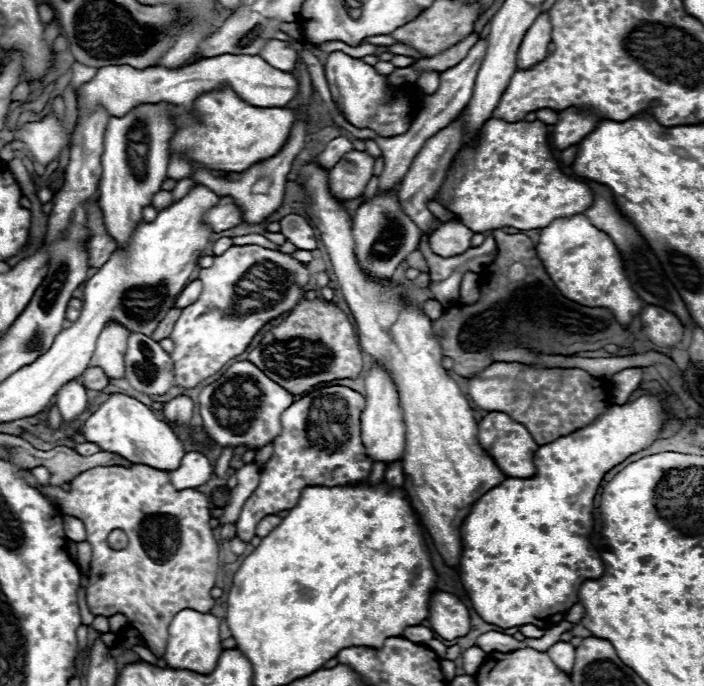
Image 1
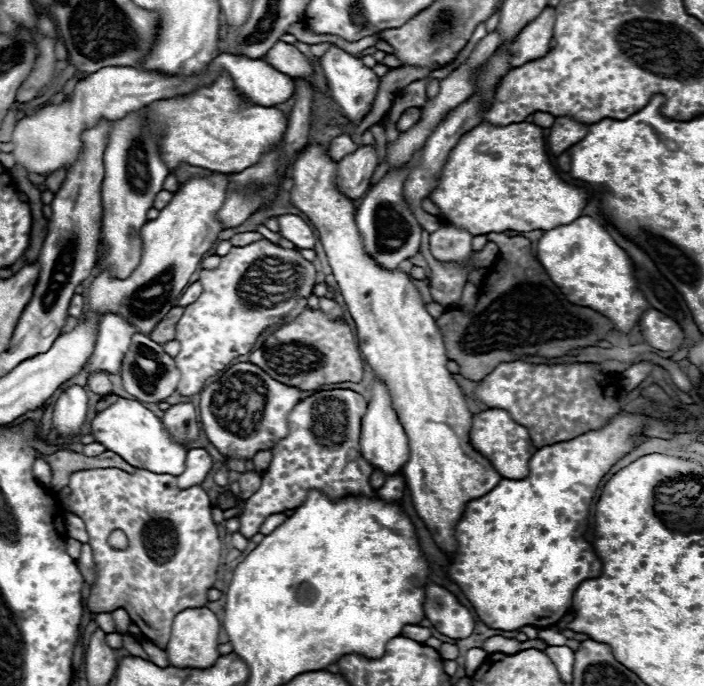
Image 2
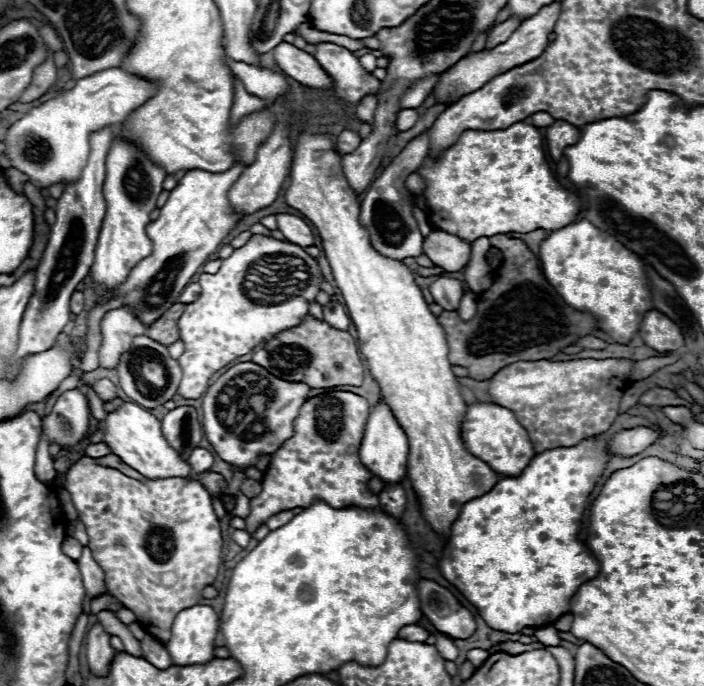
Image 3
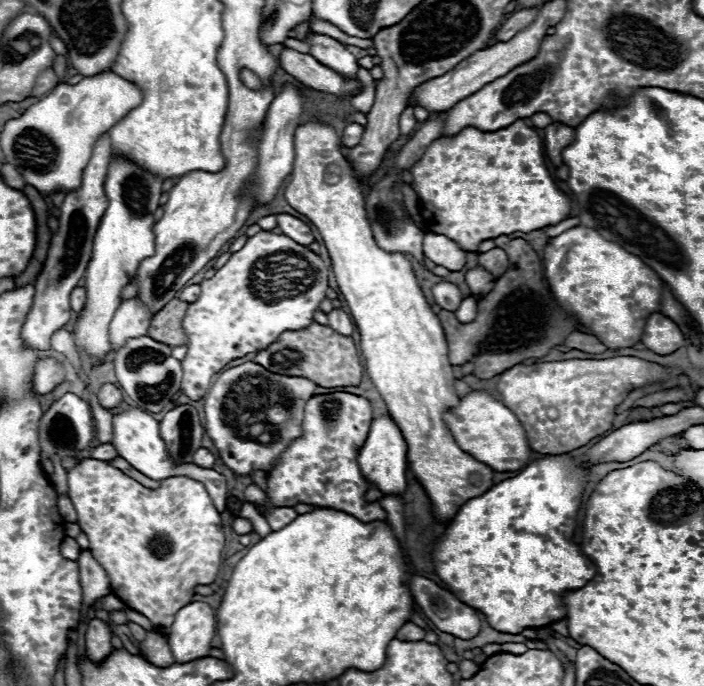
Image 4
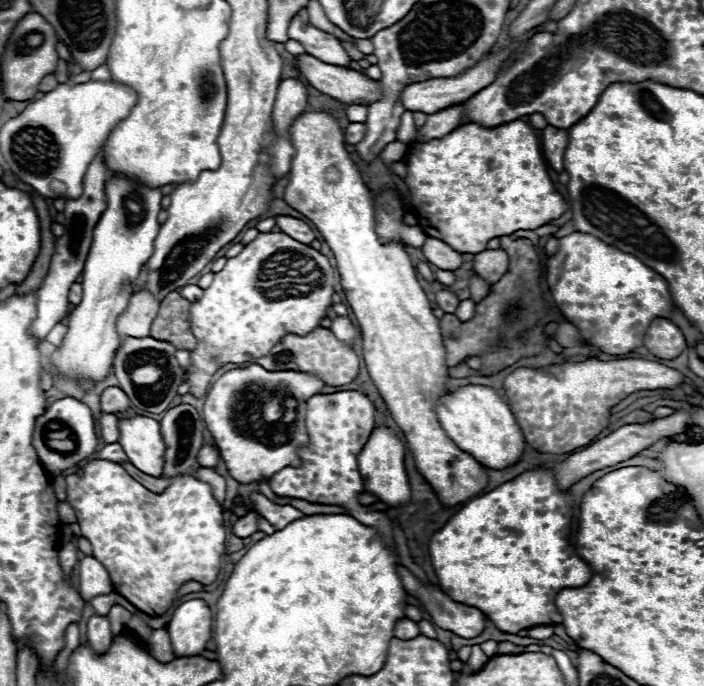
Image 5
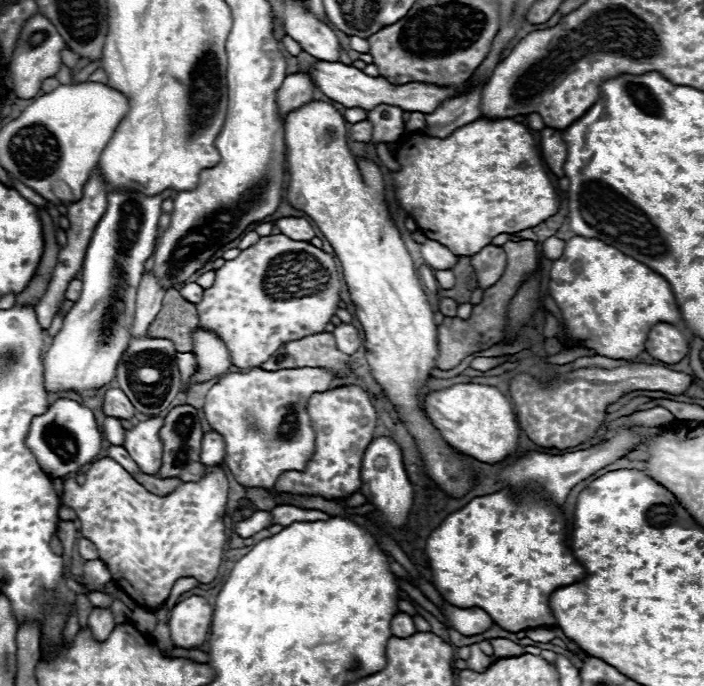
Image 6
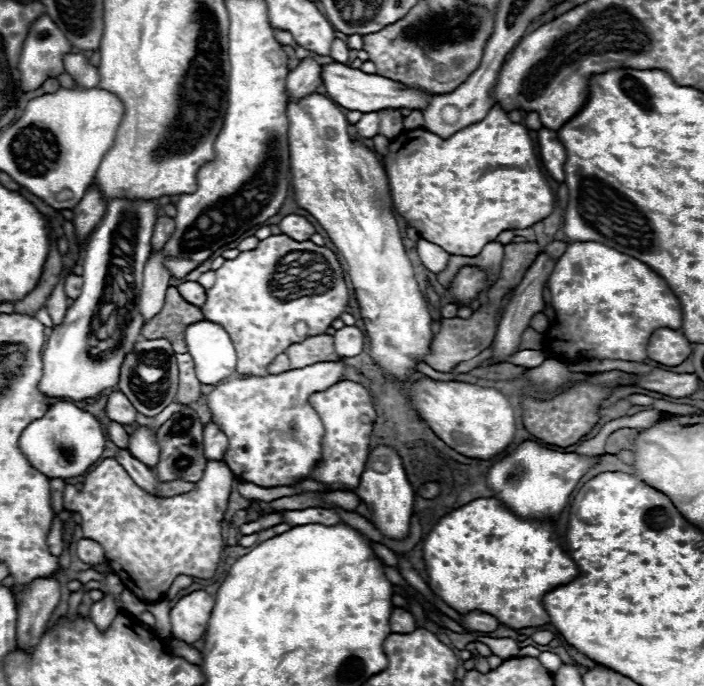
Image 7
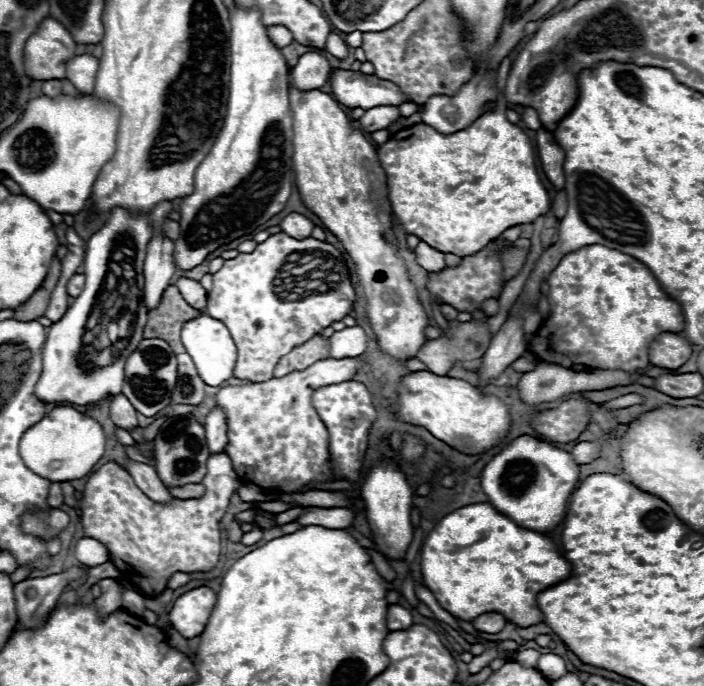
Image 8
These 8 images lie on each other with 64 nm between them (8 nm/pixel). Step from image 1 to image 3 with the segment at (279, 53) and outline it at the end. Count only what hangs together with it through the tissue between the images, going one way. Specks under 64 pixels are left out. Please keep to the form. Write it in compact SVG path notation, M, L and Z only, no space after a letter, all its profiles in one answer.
M280 42L274 50L276 64L294 80L310 88L334 88L334 80L324 72L312 54L298 50L288 42Z

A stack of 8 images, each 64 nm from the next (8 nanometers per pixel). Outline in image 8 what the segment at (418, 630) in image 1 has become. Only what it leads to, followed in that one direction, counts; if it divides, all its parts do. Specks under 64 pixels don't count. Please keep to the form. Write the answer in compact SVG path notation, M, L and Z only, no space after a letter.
M390 604L386 612L388 630L406 630L412 626L412 614L400 604Z

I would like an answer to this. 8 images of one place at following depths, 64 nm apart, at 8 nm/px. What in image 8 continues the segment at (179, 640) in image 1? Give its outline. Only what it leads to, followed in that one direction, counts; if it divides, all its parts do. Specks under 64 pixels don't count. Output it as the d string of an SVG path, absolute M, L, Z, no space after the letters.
M200 586L184 592L172 604L168 618L184 638L194 638L204 632L214 608L216 608L216 592L208 586Z

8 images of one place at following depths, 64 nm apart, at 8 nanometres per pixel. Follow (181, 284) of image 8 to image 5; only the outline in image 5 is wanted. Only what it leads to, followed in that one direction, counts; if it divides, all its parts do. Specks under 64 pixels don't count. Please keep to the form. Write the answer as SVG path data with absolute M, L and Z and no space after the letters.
M188 284L188 286L184 286L182 290L180 290L180 294L182 294L182 298L186 298L186 300L190 300L190 302L196 302L196 300L200 300L202 298L202 288L200 286L196 286L196 284Z

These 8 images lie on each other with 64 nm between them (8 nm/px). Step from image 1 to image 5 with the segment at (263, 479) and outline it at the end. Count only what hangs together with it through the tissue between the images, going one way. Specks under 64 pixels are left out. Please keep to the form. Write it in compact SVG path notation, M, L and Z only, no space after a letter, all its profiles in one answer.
M342 390L334 394L314 394L306 402L306 428L310 434L310 444L300 450L302 466L282 468L270 480L270 488L278 496L300 498L308 502L344 506L350 514L364 526L376 528L388 546L394 548L392 522L384 512L374 512L358 504L356 496L364 490L362 476L358 472L358 454L368 442L376 426L376 408L366 394L358 390Z

